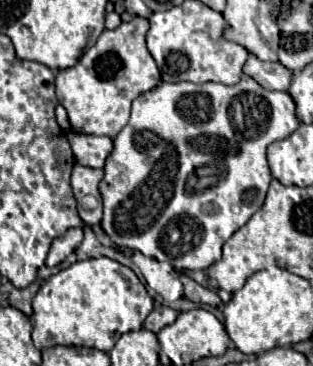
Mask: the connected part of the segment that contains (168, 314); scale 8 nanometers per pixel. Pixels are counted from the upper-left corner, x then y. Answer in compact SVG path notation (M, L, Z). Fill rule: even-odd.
M157 305L157 307L147 315L143 327L149 329L149 331L153 331L153 333L159 333L163 327L171 325L171 323L177 319L177 315L179 315L179 313L177 313L175 309L165 307L165 305Z

